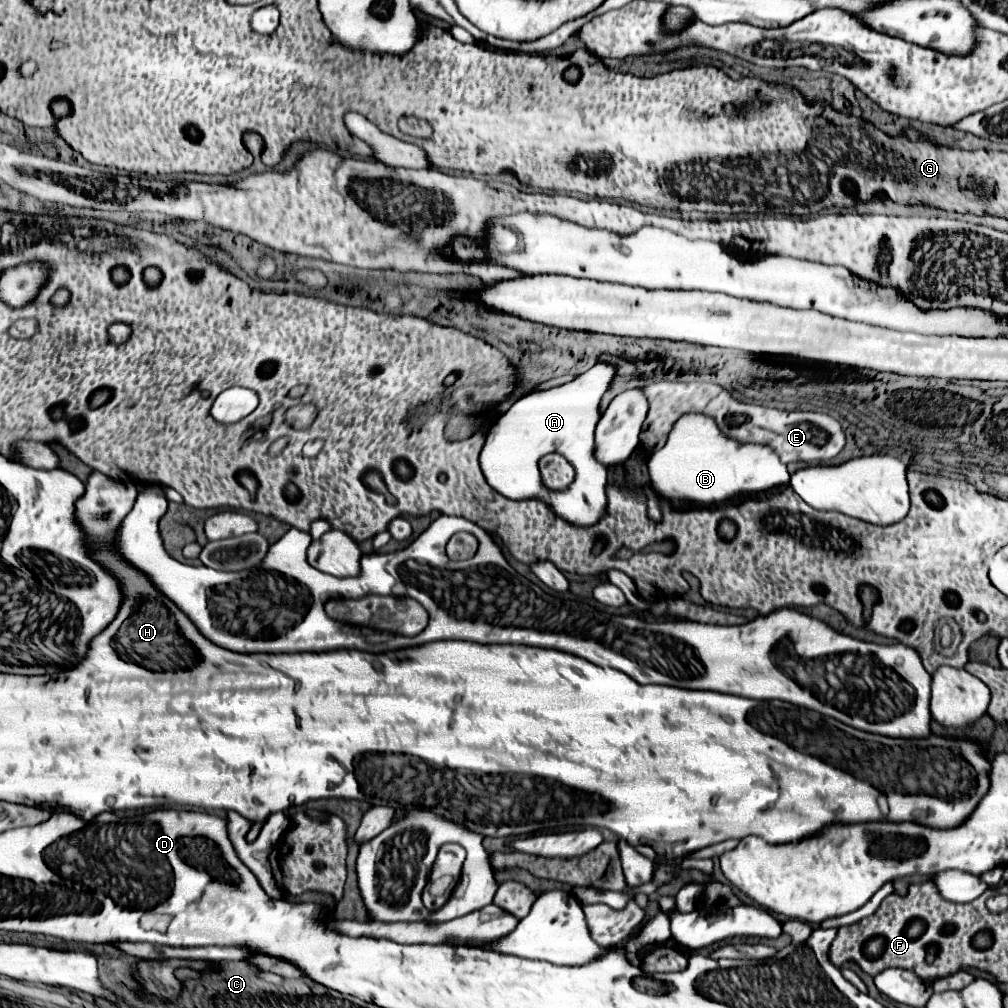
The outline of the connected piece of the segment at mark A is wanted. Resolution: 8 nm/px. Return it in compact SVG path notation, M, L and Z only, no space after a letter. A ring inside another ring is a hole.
M606 362L578 376L576 380L558 388L534 390L520 396L498 420L492 424L486 444L480 452L480 466L488 484L496 492L512 500L540 498L564 520L578 526L596 524L606 512L606 466L594 456L594 430L600 420L598 404L608 390L616 370ZM548 454L562 454L576 468L576 482L562 492L548 490L540 482L538 460Z

